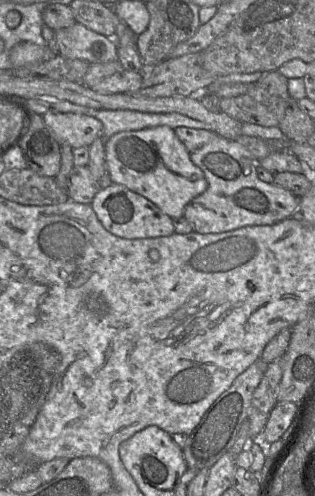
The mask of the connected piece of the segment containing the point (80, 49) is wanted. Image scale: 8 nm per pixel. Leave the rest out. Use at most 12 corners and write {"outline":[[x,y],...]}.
{"outline":[[76,22],[56,33],[59,55],[118,61],[118,43]]}

